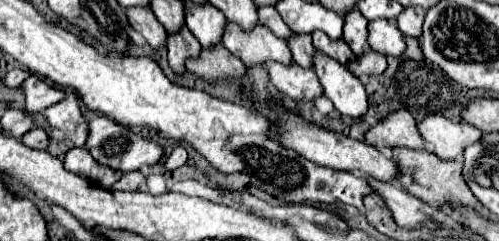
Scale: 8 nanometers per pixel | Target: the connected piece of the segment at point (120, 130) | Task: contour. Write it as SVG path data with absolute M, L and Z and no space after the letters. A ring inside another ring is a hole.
M103 115L89 121L89 139L87 139L85 147L91 151L95 161L99 161L111 169L123 171L123 173L125 171L137 171L143 165L155 165L165 157L165 149L161 145L143 139L141 135L133 133L129 127L119 125L117 121L103 117Z

